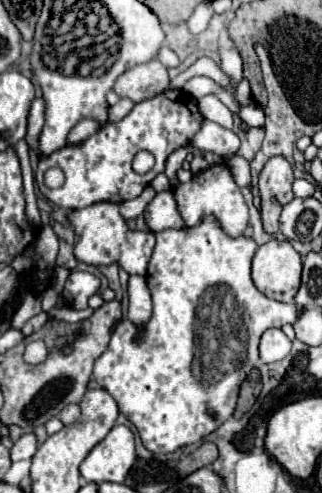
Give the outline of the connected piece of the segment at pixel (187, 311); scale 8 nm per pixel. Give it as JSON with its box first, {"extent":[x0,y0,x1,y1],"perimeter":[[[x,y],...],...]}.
{"extent":[94,217,298,453],"perimeter":[[[206,217],[196,227],[184,227],[184,229],[168,229],[162,233],[156,233],[156,247],[152,253],[152,259],[148,263],[146,281],[152,293],[154,311],[150,321],[146,321],[142,327],[136,327],[128,319],[118,322],[118,327],[112,333],[108,349],[96,359],[94,363],[94,381],[106,389],[118,403],[120,411],[132,421],[140,433],[140,439],[146,449],[152,453],[172,453],[184,445],[198,443],[206,435],[210,435],[218,425],[222,425],[228,417],[232,417],[238,389],[242,381],[234,381],[238,375],[236,367],[228,367],[224,371],[224,377],[218,377],[214,383],[204,385],[204,381],[196,381],[192,375],[192,359],[194,359],[194,317],[196,317],[196,305],[200,303],[206,289],[214,287],[214,295],[232,295],[234,301],[238,301],[240,311],[244,315],[244,327],[246,335],[242,337],[242,361],[248,359],[252,351],[256,349],[256,343],[260,341],[260,335],[270,327],[282,327],[284,323],[294,323],[298,313],[294,303],[280,303],[274,299],[268,299],[264,293],[260,293],[250,277],[250,263],[256,253],[258,245],[250,237],[228,237],[214,219]]]}

